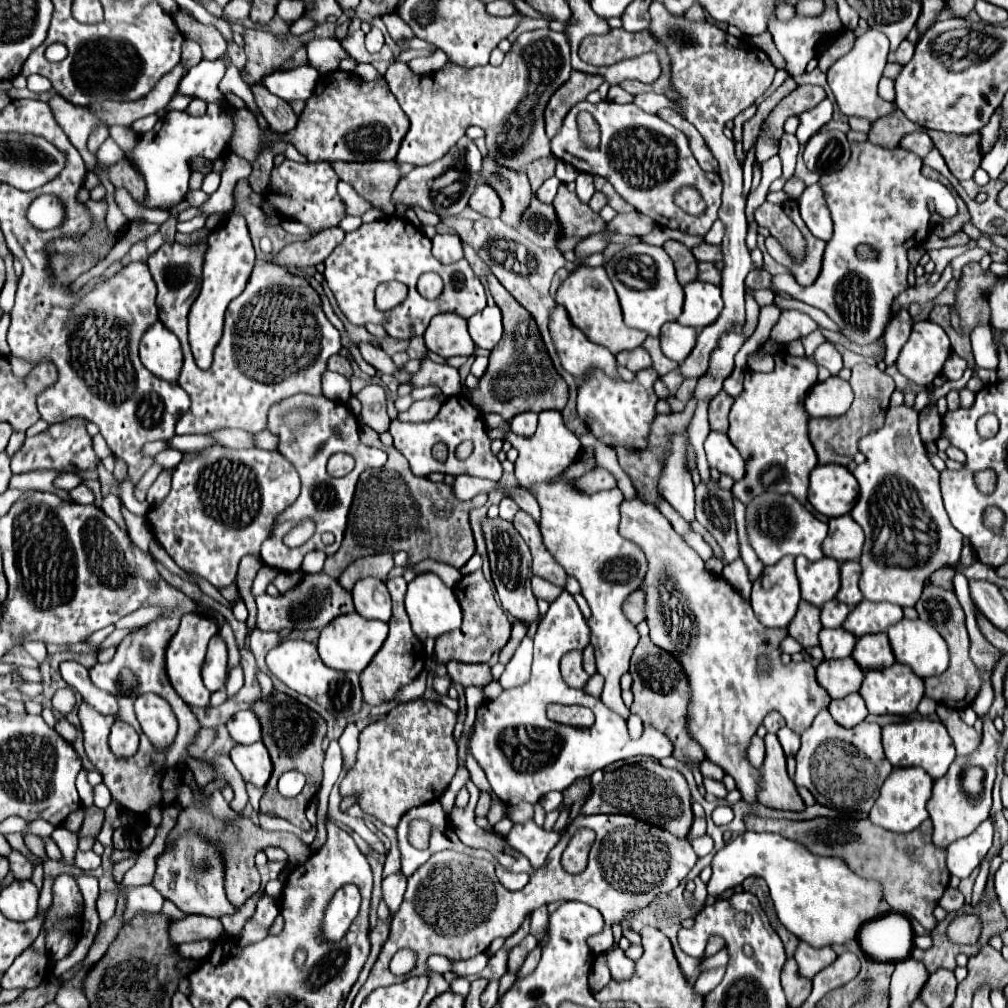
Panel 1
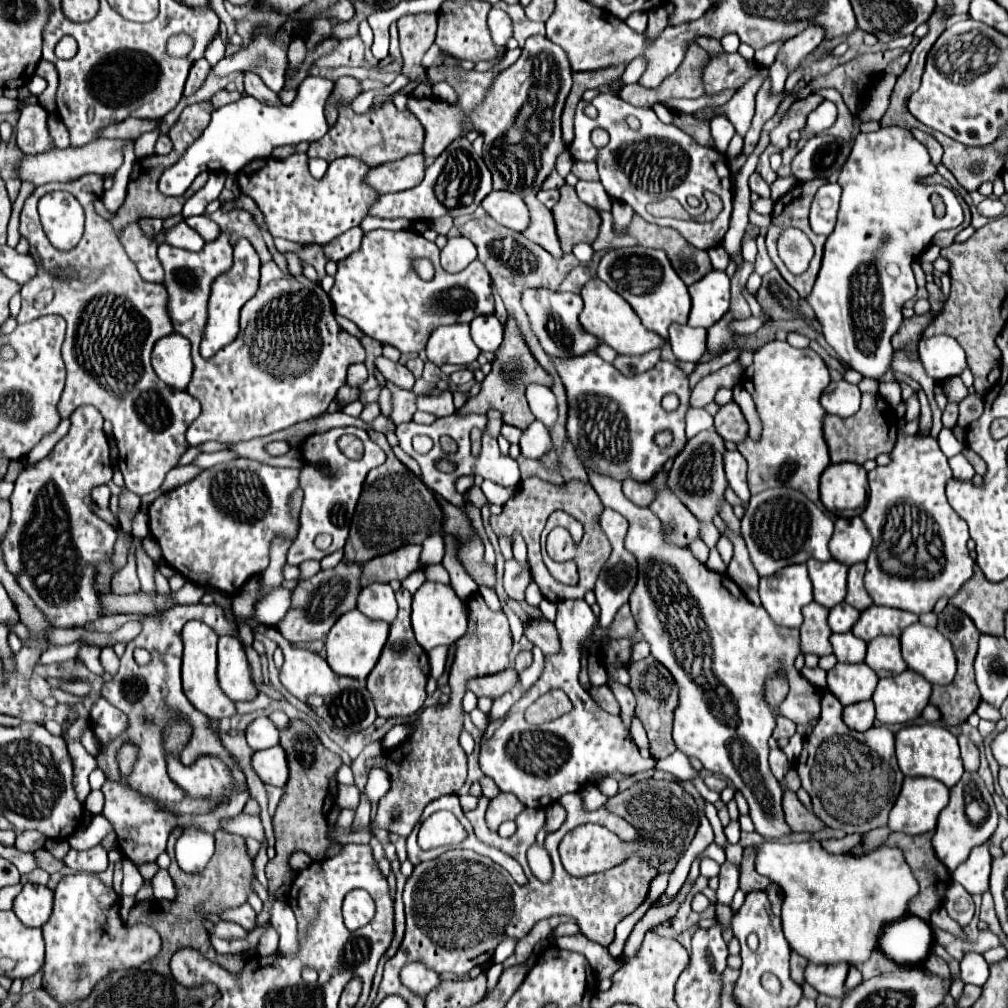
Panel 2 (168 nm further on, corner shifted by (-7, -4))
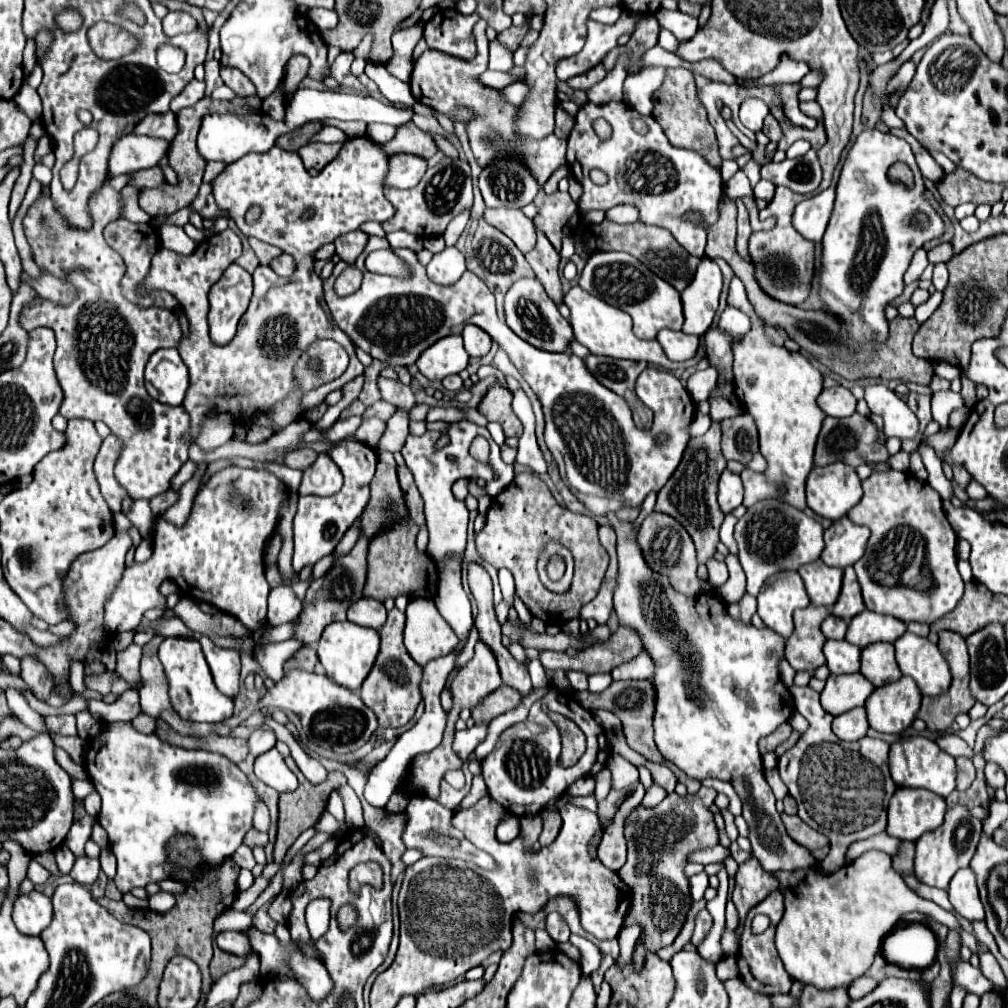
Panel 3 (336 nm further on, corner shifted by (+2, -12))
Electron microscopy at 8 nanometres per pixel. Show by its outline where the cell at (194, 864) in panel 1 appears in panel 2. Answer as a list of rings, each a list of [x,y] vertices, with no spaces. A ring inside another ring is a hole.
[[[250,905],[248,907],[236,907],[236,909],[222,909],[222,911],[218,911],[218,917],[222,921],[232,921],[232,923],[242,925],[246,931],[256,927],[256,913]]]

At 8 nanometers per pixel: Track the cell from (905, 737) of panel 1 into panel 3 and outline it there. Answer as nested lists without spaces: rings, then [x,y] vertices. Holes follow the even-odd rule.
[[[921,735],[907,737],[891,745],[889,771],[899,787],[921,787],[941,797],[947,797],[955,789],[955,759],[949,753],[941,751],[935,741]]]

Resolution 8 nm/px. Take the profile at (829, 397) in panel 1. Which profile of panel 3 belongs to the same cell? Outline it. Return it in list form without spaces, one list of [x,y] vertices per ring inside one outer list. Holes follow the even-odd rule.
[[[837,385],[831,389],[823,389],[817,403],[831,417],[849,417],[855,413],[857,399],[851,395],[849,389]]]

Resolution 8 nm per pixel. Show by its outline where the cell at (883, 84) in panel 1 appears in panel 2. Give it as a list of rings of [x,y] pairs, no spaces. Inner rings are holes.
[[[888,73],[882,75],[882,79],[878,81],[878,87],[872,91],[872,95],[866,101],[866,105],[858,111],[858,117],[862,119],[862,123],[882,119],[882,115],[888,109],[888,101],[890,101],[890,93],[894,89],[894,83],[896,83],[894,75],[888,75]]]

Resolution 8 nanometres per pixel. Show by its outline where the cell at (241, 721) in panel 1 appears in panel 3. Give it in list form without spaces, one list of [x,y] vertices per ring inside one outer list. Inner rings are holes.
[[[259,727],[251,733],[249,737],[249,749],[251,749],[251,755],[253,757],[259,757],[261,753],[267,753],[269,749],[273,749],[277,743],[277,737],[275,733],[269,729],[269,727]]]

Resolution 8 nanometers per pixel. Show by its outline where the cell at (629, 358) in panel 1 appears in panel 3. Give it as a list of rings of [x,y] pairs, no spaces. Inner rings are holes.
[[[587,355],[585,367],[593,373],[595,379],[599,379],[601,385],[605,385],[613,393],[625,397],[629,407],[633,409],[633,413],[639,415],[639,419],[641,419],[641,413],[645,411],[645,407],[635,395],[635,381],[637,381],[639,373],[647,367],[645,361],[623,361],[623,359],[613,359],[613,357]]]

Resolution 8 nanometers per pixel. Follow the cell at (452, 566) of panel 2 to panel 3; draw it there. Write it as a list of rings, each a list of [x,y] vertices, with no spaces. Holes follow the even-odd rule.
[[[459,421],[449,425],[447,435],[451,439],[451,443],[439,451],[433,449],[435,441],[441,437],[441,433],[437,431],[427,431],[421,437],[407,437],[407,443],[401,451],[401,455],[405,457],[407,467],[413,473],[413,479],[419,487],[419,493],[423,497],[425,503],[425,519],[427,519],[427,527],[429,527],[429,545],[427,545],[427,553],[439,563],[445,555],[457,553],[463,555],[465,551],[465,539],[467,539],[467,507],[463,501],[457,501],[451,493],[451,485],[461,479],[461,477],[481,477],[485,479],[485,490],[490,497],[495,497],[497,493],[501,493],[511,481],[513,481],[513,465],[505,465],[501,455],[499,455],[499,445],[491,439],[489,431],[485,427],[479,427],[471,421]],[[481,435],[489,441],[489,461],[481,463],[477,459],[473,459],[469,455],[469,445],[471,441]]]

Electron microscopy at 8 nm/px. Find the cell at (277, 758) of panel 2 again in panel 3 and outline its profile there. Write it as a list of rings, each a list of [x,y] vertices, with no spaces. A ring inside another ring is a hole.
[[[271,749],[255,759],[255,775],[279,793],[297,789],[297,777],[289,771],[277,749]]]

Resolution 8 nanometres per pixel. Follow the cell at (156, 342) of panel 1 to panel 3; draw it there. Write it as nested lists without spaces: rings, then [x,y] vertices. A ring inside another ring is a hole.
[[[159,349],[145,367],[145,387],[152,399],[181,405],[189,387],[189,371],[177,349]]]

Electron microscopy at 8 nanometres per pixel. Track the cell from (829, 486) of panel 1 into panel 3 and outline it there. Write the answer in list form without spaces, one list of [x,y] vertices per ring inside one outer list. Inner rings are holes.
[[[845,463],[813,467],[807,477],[807,505],[817,515],[837,521],[861,501],[861,479]]]

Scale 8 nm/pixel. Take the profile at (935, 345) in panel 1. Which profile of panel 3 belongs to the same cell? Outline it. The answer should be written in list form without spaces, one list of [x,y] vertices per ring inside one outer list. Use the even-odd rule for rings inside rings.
[[[937,361],[937,363],[933,363],[933,371],[935,371],[935,375],[939,375],[939,377],[943,377],[947,381],[959,377],[959,369],[953,367],[953,365],[949,365],[949,363],[939,363]]]

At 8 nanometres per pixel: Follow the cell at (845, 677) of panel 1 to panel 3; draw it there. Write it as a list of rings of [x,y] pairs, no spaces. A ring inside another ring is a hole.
[[[861,673],[829,675],[827,685],[821,693],[821,705],[831,715],[841,715],[849,709],[861,707],[873,693],[873,685]]]

